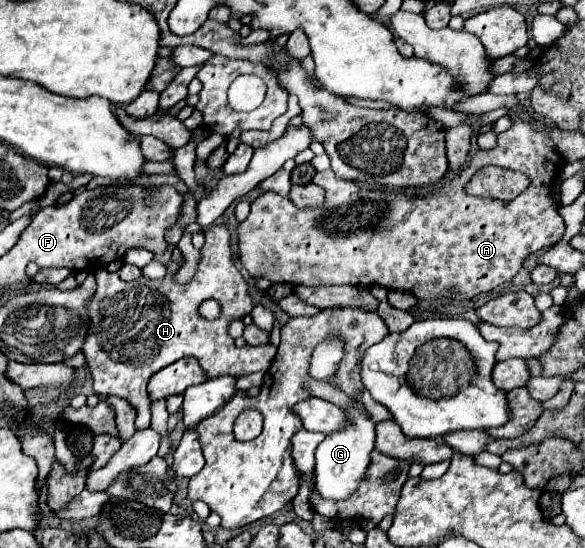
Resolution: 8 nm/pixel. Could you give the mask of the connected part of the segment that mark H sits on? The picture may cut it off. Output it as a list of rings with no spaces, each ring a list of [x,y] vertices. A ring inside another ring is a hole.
[[[211,226],[205,232],[205,244],[199,252],[201,258],[195,276],[187,284],[175,282],[175,274],[183,266],[185,258],[179,262],[169,260],[167,276],[161,280],[139,276],[137,280],[123,282],[117,272],[109,272],[105,268],[95,272],[97,292],[87,304],[89,330],[81,352],[85,354],[87,366],[91,370],[95,394],[115,394],[129,400],[129,404],[133,404],[137,410],[137,430],[143,430],[151,424],[147,382],[167,364],[185,356],[193,356],[199,360],[209,378],[215,378],[221,374],[237,376],[265,372],[275,358],[275,346],[259,344],[237,348],[227,332],[233,320],[239,320],[253,310],[253,302],[247,294],[247,282],[231,258],[229,230],[225,226]],[[211,298],[217,300],[223,310],[215,320],[205,320],[199,316],[199,304]]]

